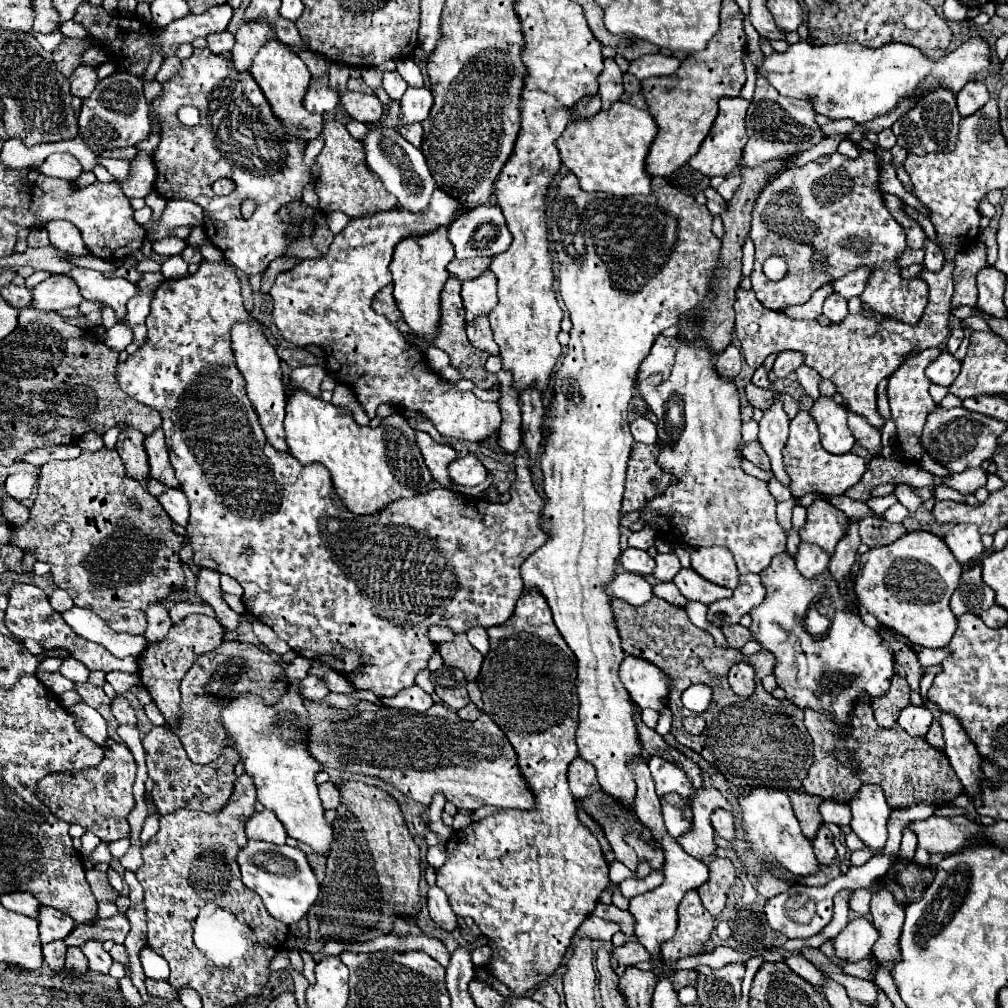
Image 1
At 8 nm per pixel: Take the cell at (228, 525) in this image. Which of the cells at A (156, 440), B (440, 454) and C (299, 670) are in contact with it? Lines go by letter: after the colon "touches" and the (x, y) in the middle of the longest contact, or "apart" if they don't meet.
A: touches (169, 456)
B: touches (447, 488)
C: touches (305, 657)

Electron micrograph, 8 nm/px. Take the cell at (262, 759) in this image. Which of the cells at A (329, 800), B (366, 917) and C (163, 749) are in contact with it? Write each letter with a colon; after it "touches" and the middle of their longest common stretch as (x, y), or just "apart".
A: touches (319, 798)
B: touches (332, 839)
C: touches (233, 751)

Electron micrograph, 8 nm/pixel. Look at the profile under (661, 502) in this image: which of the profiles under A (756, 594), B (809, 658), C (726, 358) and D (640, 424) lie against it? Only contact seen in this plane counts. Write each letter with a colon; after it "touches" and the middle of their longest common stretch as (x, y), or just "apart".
A: touches (751, 573)
B: touches (770, 561)
C: touches (718, 371)
D: touches (656, 434)

